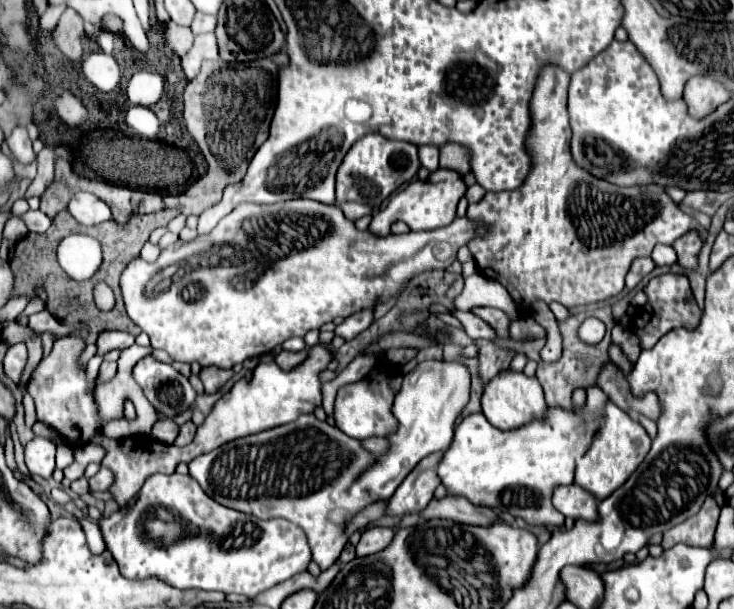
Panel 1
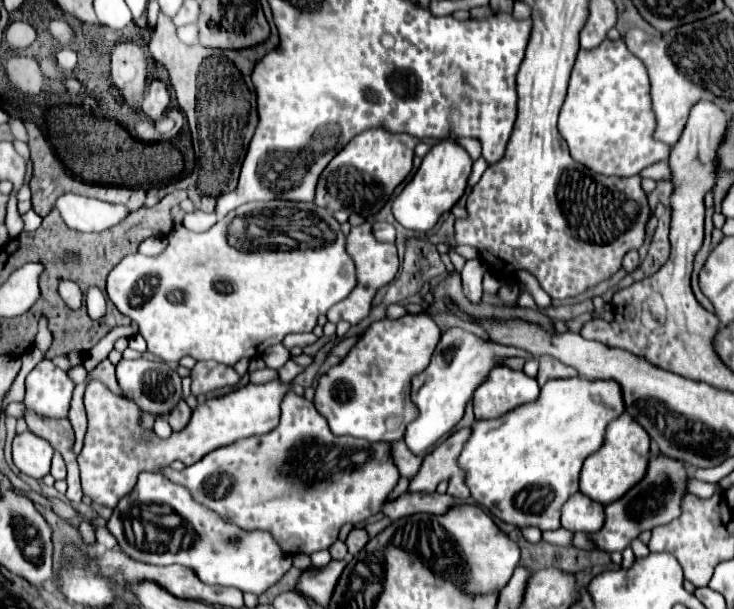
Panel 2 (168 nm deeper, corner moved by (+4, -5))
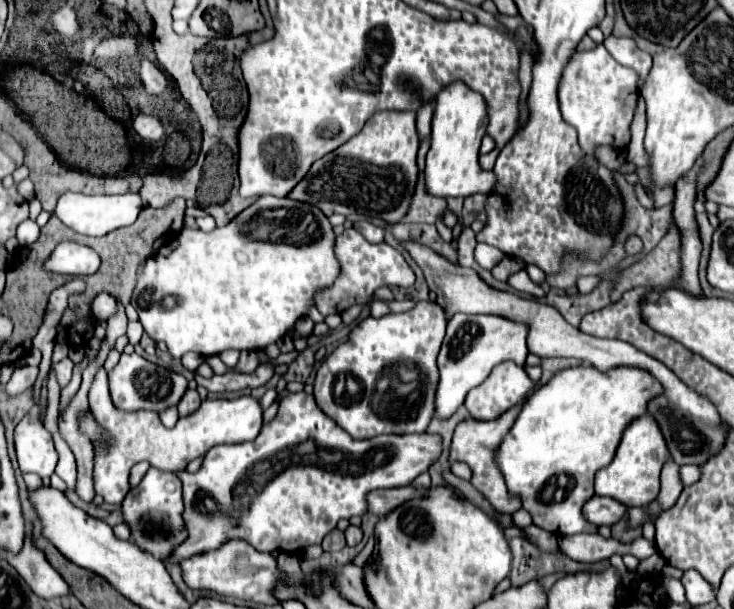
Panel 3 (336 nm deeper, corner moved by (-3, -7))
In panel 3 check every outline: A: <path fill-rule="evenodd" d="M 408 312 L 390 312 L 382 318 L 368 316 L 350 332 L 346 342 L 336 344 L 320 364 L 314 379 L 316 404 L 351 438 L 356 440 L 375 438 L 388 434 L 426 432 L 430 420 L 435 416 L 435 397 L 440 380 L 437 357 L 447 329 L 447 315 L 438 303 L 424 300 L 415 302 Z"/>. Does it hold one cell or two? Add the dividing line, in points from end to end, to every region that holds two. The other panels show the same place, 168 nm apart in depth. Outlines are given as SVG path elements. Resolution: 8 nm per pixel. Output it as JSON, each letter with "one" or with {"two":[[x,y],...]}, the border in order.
{"A":"one"}

